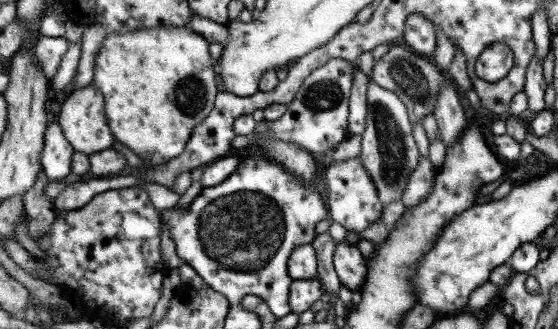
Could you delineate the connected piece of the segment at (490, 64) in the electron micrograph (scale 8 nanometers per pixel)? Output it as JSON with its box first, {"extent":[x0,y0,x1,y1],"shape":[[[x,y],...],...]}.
{"extent":[474,42,513,82],"shape":[[[501,42],[486,46],[474,61],[474,73],[484,81],[496,82],[500,80],[513,63],[512,51]]]}

